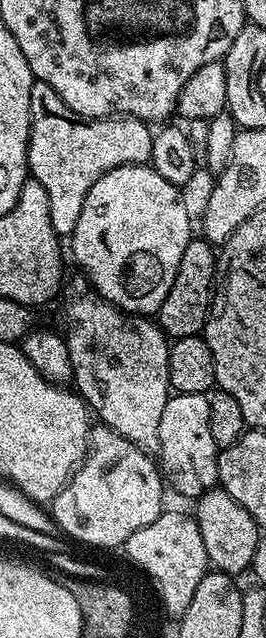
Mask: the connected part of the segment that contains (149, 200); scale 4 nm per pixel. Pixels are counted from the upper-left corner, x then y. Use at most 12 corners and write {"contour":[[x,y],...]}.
{"contour":[[125,164],[88,190],[68,238],[124,312],[168,298],[190,212],[179,185]]}

